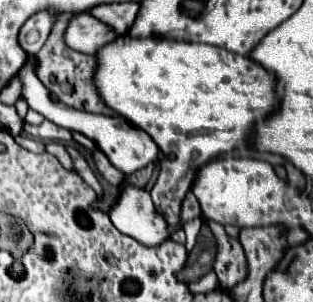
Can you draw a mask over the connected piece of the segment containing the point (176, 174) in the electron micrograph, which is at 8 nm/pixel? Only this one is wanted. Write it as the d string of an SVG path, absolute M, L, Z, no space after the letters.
M126 34L104 44L96 52L96 60L94 86L102 102L116 114L124 116L130 124L148 132L164 154L164 160L160 162L160 174L150 196L170 226L180 224L180 206L194 180L194 174L208 160L216 158L216 154L220 156L234 148L246 146L252 126L278 106L274 76L248 56L232 54L226 48L198 42L178 42L160 36L130 38L130 34Z

